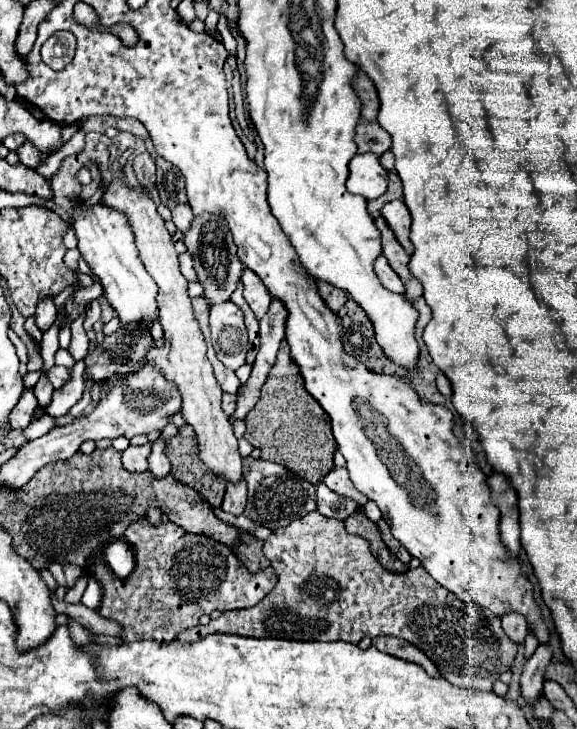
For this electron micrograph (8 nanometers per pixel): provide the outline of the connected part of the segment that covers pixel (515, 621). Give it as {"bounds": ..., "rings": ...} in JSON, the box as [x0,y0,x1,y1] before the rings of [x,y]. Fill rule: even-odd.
{"bounds":[502,611,526,643],"rings":[[[508,611],[506,615],[502,615],[502,627],[506,631],[506,635],[510,635],[510,639],[522,643],[526,637],[526,619],[524,615],[516,613],[516,611]]]}

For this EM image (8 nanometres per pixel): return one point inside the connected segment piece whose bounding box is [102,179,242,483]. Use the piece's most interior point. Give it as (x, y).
(182, 361)

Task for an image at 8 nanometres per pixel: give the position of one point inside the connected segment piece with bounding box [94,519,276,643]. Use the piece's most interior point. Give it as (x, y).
(179, 577)

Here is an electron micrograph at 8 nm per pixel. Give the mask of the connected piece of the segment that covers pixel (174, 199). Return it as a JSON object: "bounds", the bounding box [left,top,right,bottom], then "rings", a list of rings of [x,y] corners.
{"bounds":[156,157,188,209],"rings":[[[162,157],[156,159],[156,165],[158,165],[156,189],[158,189],[162,205],[166,205],[168,209],[174,209],[180,203],[188,203],[182,173]]]}

